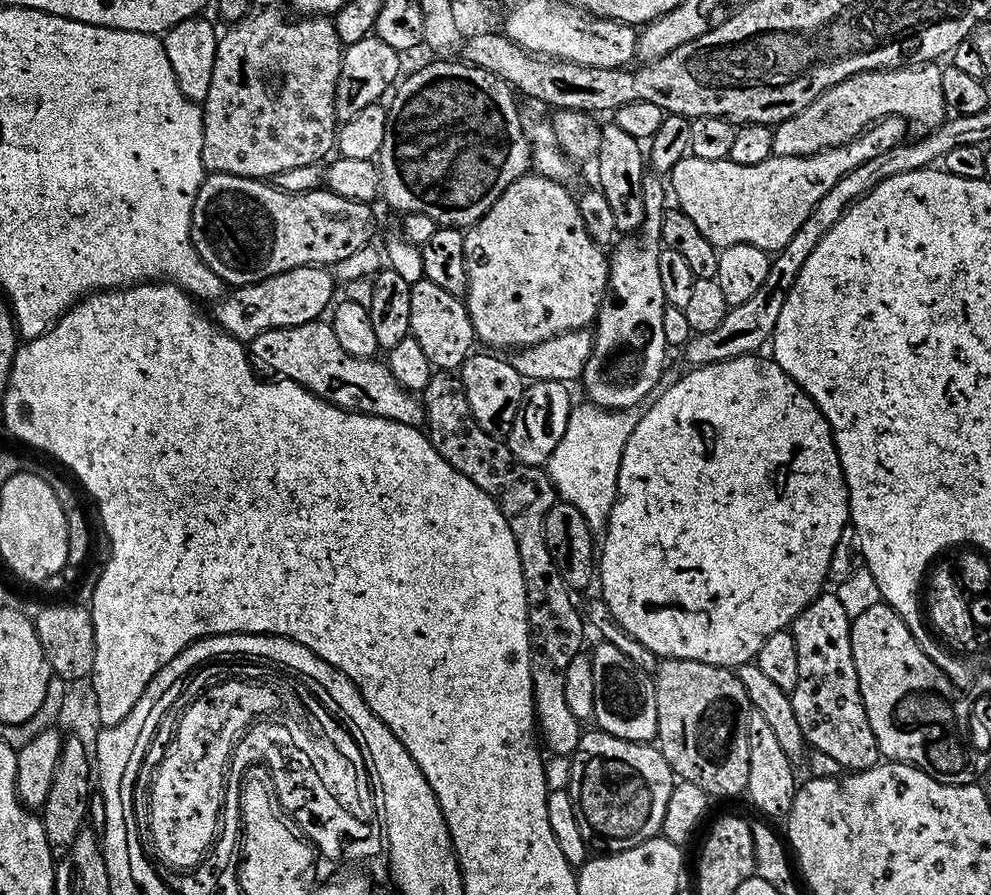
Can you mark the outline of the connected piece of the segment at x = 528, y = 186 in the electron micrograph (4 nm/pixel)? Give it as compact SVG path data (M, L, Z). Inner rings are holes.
M539 174L531 175L514 181L512 185L509 183L498 198L496 205L477 224L473 224L464 237L464 264L468 270L466 293L468 313L473 322L480 324L480 332L492 332L492 340L496 340L496 344L504 344L508 350L515 350L522 346L534 346L524 351L520 358L513 359L515 369L520 372L525 381L546 382L550 380L573 384L572 382L577 383L583 377L585 366L588 365L595 348L595 337L591 333L581 335L578 332L580 328L589 327L588 329L591 329L597 323L601 307L606 300L606 293L610 288L610 260L606 252L600 249L603 247L588 232L586 222L583 221L579 210L577 197L575 195L572 197L568 193L569 189L559 184L557 180L547 180L545 176Z

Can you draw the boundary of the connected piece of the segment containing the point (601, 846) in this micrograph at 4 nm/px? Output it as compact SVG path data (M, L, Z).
M618 740L610 756L579 757L572 767L570 795L584 843L597 853L611 854L657 839L664 831L673 787L672 768L656 746Z

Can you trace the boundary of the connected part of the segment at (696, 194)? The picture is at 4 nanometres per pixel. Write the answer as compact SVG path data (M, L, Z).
M860 139L849 144L833 146L811 153L807 164L776 164L772 159L755 166L742 166L731 158L718 162L707 161L694 155L673 163L672 188L676 192L679 211L694 222L700 234L717 250L740 244L753 244L769 254L780 254L798 235L802 221L814 212L812 203L820 196L820 187L831 192L841 179L867 164L860 160Z

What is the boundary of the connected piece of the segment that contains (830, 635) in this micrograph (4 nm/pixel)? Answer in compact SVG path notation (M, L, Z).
M824 594L813 600L812 605L796 619L794 625L799 680L792 694L792 705L798 718L798 726L802 726L804 739L811 747L813 744L822 755L829 756L842 767L848 768L844 770L866 772L869 768L877 767L881 759L880 750L876 747L876 739L872 733L873 721L868 719L868 711L860 699L860 683L852 657L852 624L839 595L828 595Z

